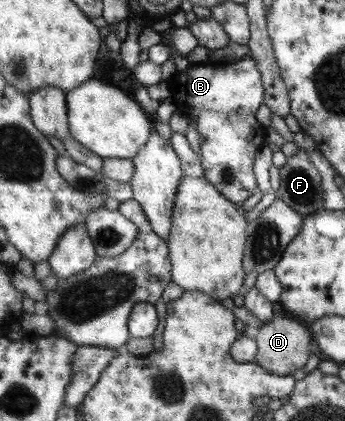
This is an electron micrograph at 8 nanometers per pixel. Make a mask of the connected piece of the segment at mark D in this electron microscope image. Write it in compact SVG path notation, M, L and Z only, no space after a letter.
M283 311L277 312L267 323L261 324L252 334L256 343L255 364L277 376L289 376L293 370L301 368L309 356L309 332L295 322L295 318L285 318Z

